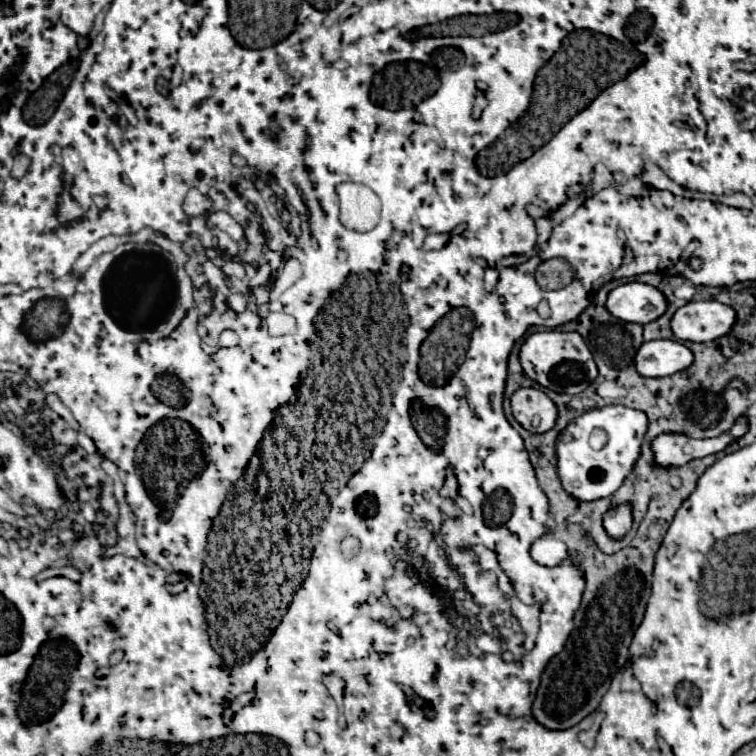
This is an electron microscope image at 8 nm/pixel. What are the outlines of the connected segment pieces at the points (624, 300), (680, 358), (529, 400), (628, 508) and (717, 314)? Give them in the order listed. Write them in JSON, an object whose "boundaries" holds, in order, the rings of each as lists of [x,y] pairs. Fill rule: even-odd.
{"boundaries":[[[[627,282],[609,292],[605,306],[611,310],[611,314],[615,314],[615,318],[623,322],[647,324],[665,312],[667,300],[657,288],[649,284]]],[[[651,340],[641,344],[635,354],[635,368],[639,374],[649,378],[671,376],[675,372],[687,370],[691,362],[691,350],[677,340]]],[[[519,388],[511,396],[511,412],[515,420],[533,434],[543,434],[553,428],[557,420],[557,408],[551,398],[537,388]],[[537,418],[537,424],[533,420]]],[[[631,502],[617,504],[613,510],[603,514],[603,528],[607,536],[613,540],[623,538],[631,530],[631,524],[633,524],[633,504]]],[[[717,300],[689,302],[671,318],[675,338],[689,342],[711,342],[725,336],[735,322],[735,310]]]]}

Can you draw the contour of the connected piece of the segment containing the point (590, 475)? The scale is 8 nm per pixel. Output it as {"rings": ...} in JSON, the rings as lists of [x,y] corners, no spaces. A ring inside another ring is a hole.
{"rings":[[[603,406],[583,412],[573,418],[565,428],[565,460],[557,460],[557,476],[563,490],[581,502],[593,502],[613,494],[631,472],[635,460],[639,458],[641,440],[647,430],[647,418],[639,410],[625,406]],[[593,428],[603,428],[609,436],[607,444],[601,450],[589,446],[589,434]]]}

